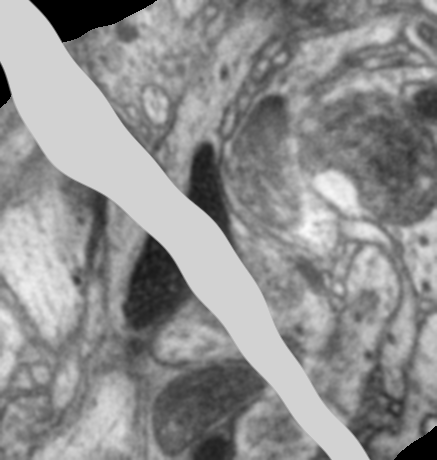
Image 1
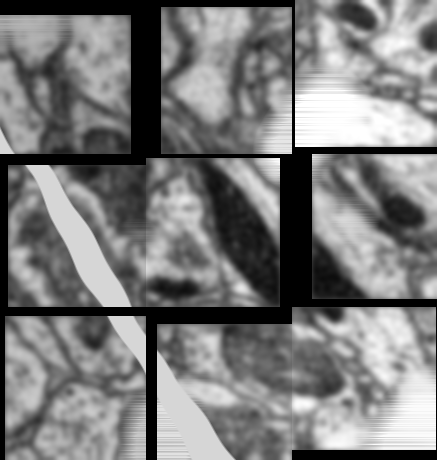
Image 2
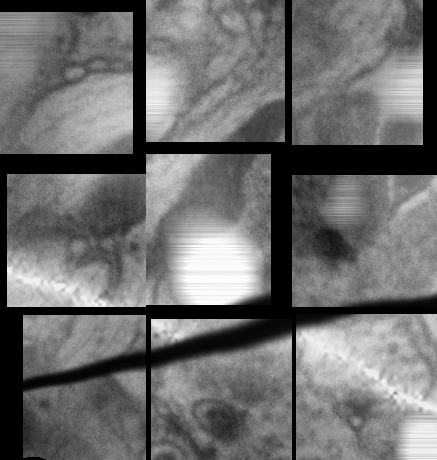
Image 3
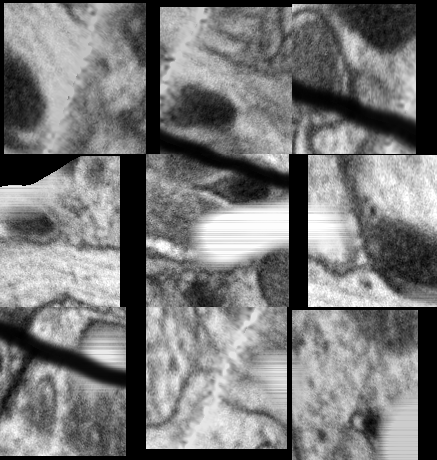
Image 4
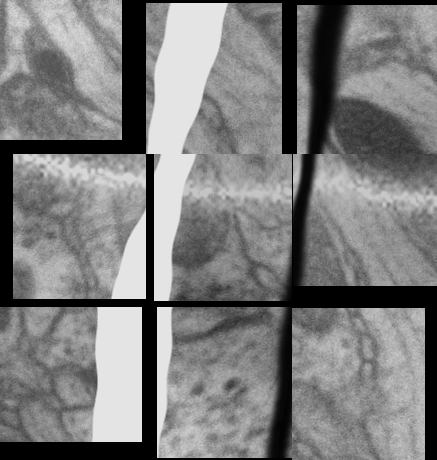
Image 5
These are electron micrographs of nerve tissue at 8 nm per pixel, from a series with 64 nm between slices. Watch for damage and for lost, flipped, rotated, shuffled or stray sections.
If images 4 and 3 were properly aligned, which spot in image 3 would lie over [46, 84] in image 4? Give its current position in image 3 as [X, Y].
[127, 124]

